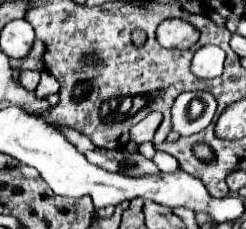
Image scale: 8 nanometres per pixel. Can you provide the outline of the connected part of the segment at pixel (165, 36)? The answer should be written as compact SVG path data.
M180 18L164 20L158 27L158 43L162 47L188 49L200 38L200 31Z

